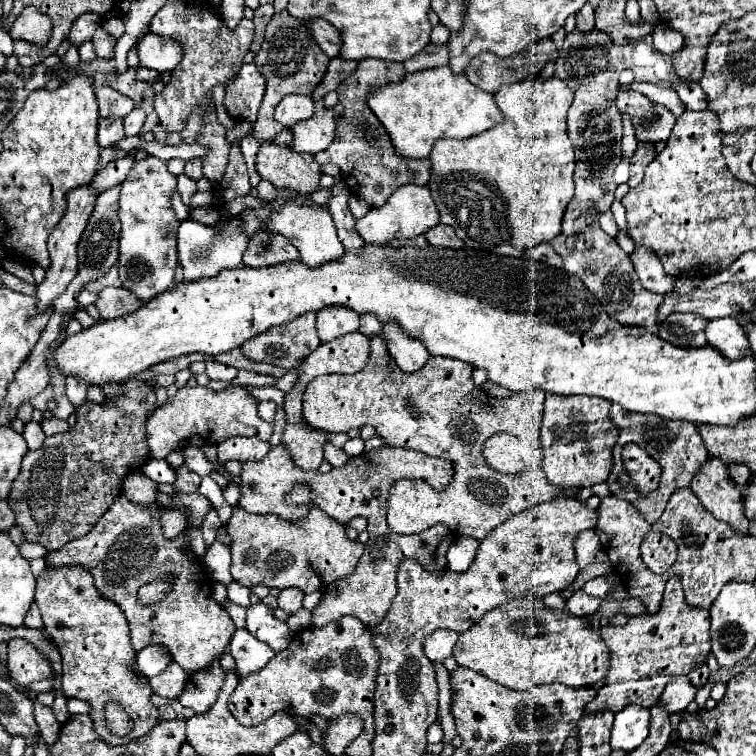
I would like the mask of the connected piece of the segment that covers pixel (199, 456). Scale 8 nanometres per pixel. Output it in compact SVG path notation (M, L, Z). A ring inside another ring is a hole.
M185 446L185 466L197 472L199 476L205 476L211 470L215 470L215 466L205 458L201 448L195 448L195 446Z

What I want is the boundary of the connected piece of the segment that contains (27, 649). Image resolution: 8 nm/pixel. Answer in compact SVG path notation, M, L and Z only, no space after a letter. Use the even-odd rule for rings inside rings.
M13 638L7 644L7 668L15 682L29 684L53 676L51 662L37 648L31 648L27 640Z

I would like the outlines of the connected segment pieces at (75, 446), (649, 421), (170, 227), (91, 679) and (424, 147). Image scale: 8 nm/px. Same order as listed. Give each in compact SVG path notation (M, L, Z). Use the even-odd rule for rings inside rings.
M151 386L131 388L117 400L111 398L103 404L85 402L77 408L77 422L71 430L49 436L43 448L25 454L21 472L9 494L9 506L27 542L39 542L47 550L57 550L91 530L118 498L129 470L139 470L149 458L145 422L155 408L155 392ZM73 472L87 478L85 486L81 486L83 478L71 476ZM93 472L101 472L101 476L93 478ZM65 488L69 488L69 492L65 492Z
M611 406L611 412L609 412L611 420L621 420L619 422L619 438L613 446L613 468L611 468L611 474L607 476L607 484L609 484L609 490L613 496L619 496L627 502L631 502L635 508L639 508L639 514L647 520L647 522L657 522L659 516L663 514L665 510L665 504L669 500L669 496L677 490L677 488L683 488L683 486L689 486L693 474L701 468L701 464L707 460L707 450L703 446L703 440L697 432L697 426L691 426L691 422L667 422L663 418L655 418L655 416L645 416L645 414L631 414L627 410L623 410L621 406ZM629 442L635 442L639 444L641 448L647 450L647 454L659 462L663 474L661 474L661 484L659 484L659 490L655 490L653 494L649 496L639 496L635 494L637 490L631 486L629 482L629 476L623 472L623 464L621 464L621 448Z
M147 156L145 160L139 160L133 164L127 180L121 188L119 198L119 218L121 218L121 238L119 238L119 280L125 290L133 292L141 302L151 300L153 296L165 292L173 280L175 280L175 268L177 268L177 228L179 220L175 218L171 210L171 192L175 190L175 176L167 170L167 164L161 162L155 156Z
M87 566L47 568L37 580L35 604L41 610L47 634L57 644L63 658L63 694L67 698L83 698L91 704L95 732L109 744L119 744L115 738L127 738L127 742L131 742L147 734L157 724L157 708L149 702L149 680L139 674L139 668L135 666L127 618L123 618L123 612L115 602L99 598ZM109 702L121 702L123 710L133 720L135 726L129 734L115 736L107 728L105 706Z
M449 66L407 74L401 82L389 82L367 96L373 114L387 128L395 150L407 158L427 158L437 138L469 138L503 120L493 94L479 90L465 74L453 74Z

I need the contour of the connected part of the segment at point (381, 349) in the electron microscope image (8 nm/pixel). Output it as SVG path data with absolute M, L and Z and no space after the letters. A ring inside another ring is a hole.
M369 338L371 342L371 350L369 350L369 360L367 360L367 366L359 372L359 374L323 374L321 378L315 378L307 384L307 390L305 390L305 400L303 400L303 418L313 426L313 428L319 428L319 430L327 430L327 432L349 432L351 428L361 428L365 424L373 426L377 436L383 438L383 442L387 446L399 446L399 448L409 448L409 450L417 450L417 452L423 452L427 456L439 456L439 458L445 458L453 464L453 480L449 482L447 488L443 488L441 492L439 490L433 490L427 483L421 480L409 480L403 479L396 482L391 487L391 494L389 494L389 502L387 502L387 522L391 526L391 530L395 530L397 534L415 534L415 532L421 532L421 530L427 530L431 528L433 524L441 522L441 524L447 524L455 534L463 534L463 536L473 536L477 540L485 538L495 526L499 526L501 522L505 522L507 518L511 518L513 514L533 506L533 504L539 504L539 502L547 502L547 500L553 500L555 496L561 496L561 494L569 494L569 496L575 496L573 490L563 490L563 488L557 488L557 486L551 486L545 478L545 472L543 472L543 444L541 444L541 428L543 428L543 412L545 412L545 402L543 410L543 400L545 400L545 392L543 390L531 390L531 392L519 392L519 394L511 394L509 398L491 398L489 394L485 394L481 388L475 388L473 380L471 380L471 372L473 368L463 362L463 360L455 360L455 358L439 358L439 356L431 356L427 360L427 366L423 366L423 370L417 370L415 374L403 374L403 370L399 370L395 366L395 362L391 360L391 356L387 354L387 348L383 344L383 338ZM495 432L507 432L507 434L513 434L517 436L519 440L519 448L521 448L521 460L523 460L523 470L519 470L516 474L499 474L495 470L491 470L487 466L487 462L481 462L481 444L485 442L485 438L489 438L491 434Z

